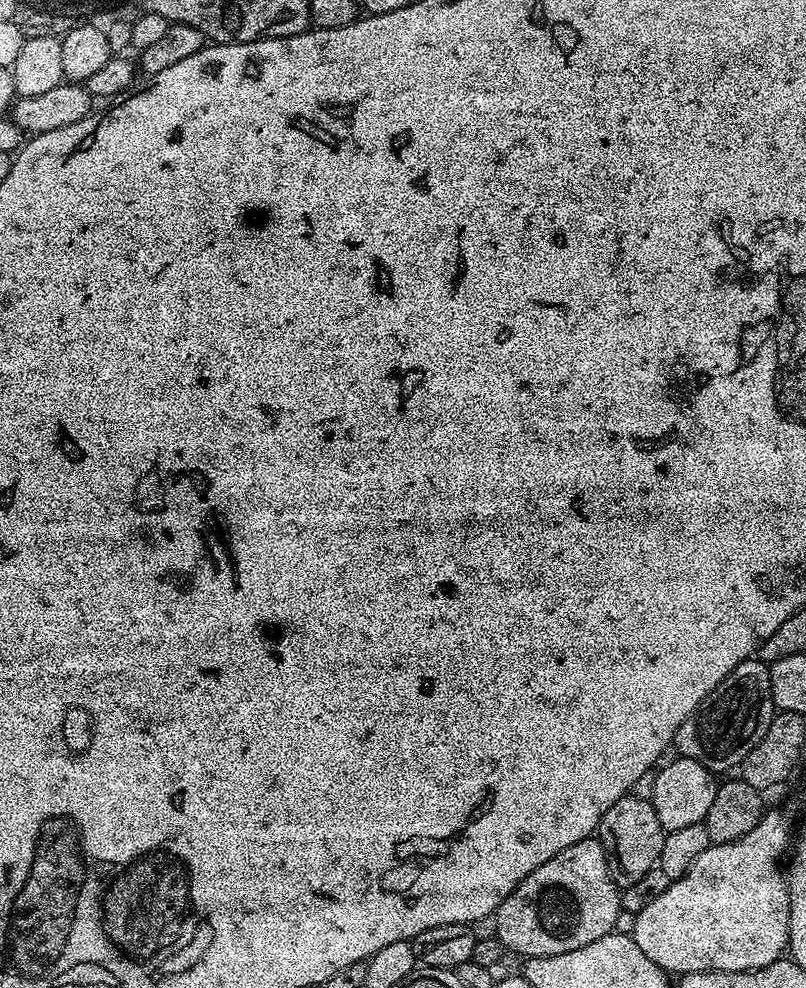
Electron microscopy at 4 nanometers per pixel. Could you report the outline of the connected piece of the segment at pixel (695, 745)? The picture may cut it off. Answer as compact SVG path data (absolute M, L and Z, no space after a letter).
M759 658L744 660L734 666L734 670L730 670L720 685L697 706L694 714L678 726L675 751L698 761L713 774L739 769L746 754L762 742L762 734L766 734L766 726L770 726L774 715L768 670L769 665Z

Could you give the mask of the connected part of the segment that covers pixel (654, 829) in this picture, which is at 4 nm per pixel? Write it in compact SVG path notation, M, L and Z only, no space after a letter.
M629 794L606 810L598 829L598 839L608 855L608 869L617 888L623 890L634 886L642 874L659 865L665 835L651 800Z

